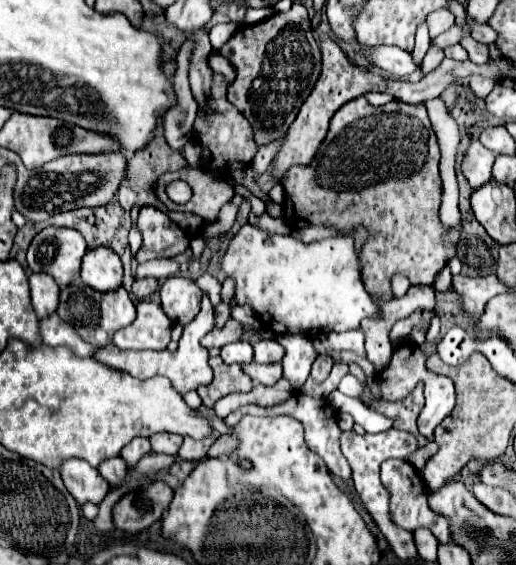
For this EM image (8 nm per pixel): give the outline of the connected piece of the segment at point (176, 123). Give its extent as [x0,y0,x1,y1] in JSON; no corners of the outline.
[165,44,197,152]

